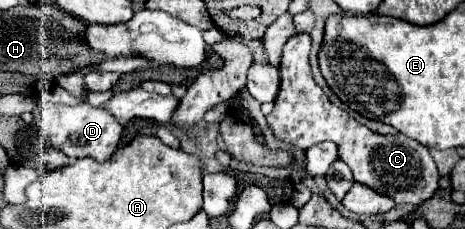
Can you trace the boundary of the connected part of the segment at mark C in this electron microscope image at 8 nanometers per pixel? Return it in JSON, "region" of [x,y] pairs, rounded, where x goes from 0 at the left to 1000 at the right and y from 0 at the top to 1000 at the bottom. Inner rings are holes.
{"region":[[[634,148],[609,210],[604,245],[604,376],[591,428],[591,472],[574,533],[591,594],[643,638],[669,646],[695,611],[729,629],[729,690],[755,734],[768,795],[806,821],[815,847],[841,856],[849,882],[880,882],[888,900],[923,873],[944,821],[944,751],[923,672],[923,646],[867,585],[806,585],[738,472],[712,454],[695,384],[673,349],[665,288],[669,157]]]}

